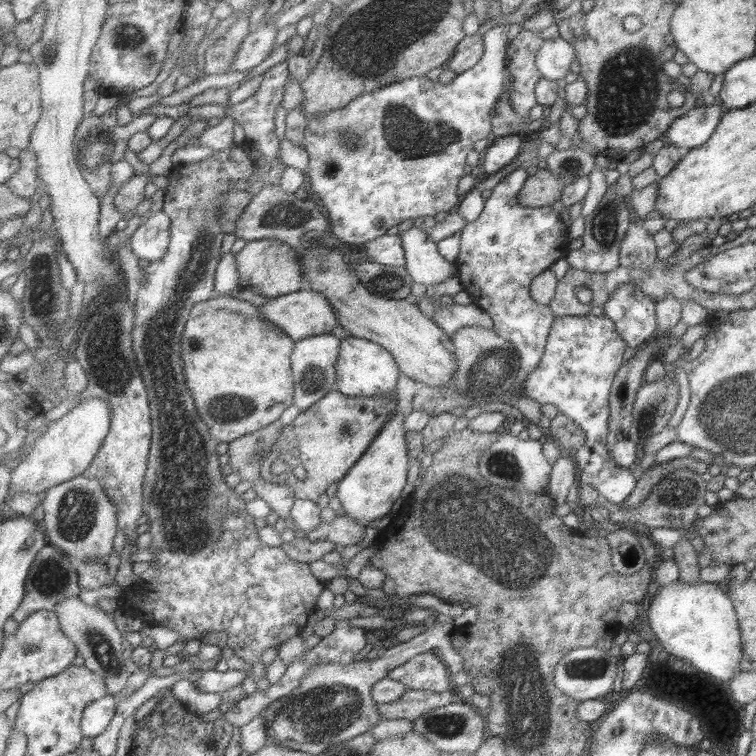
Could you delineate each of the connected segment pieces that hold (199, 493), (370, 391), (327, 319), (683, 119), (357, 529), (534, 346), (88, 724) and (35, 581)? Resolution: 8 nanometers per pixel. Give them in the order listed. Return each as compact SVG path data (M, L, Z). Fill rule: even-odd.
M243 149L238 150L227 150L227 151L214 151L213 154L206 159L202 159L194 163L182 164L181 168L175 168L173 174L171 174L171 181L167 187L163 209L171 217L172 220L172 234L171 242L167 250L167 254L161 258L161 260L151 261L148 266L141 269L145 279L139 280L139 289L135 296L135 328L134 328L134 349L135 355L138 356L139 367L141 373L143 373L144 382L147 384L147 391L150 397L150 404L152 409L152 426L154 429L154 436L152 437L152 448L150 451L150 466L147 469L147 480L145 482L145 496L144 514L148 517L147 524L149 526L148 532L152 535L152 544L149 549L156 556L157 559L151 565L157 566L155 572L157 573L157 579L151 582L138 582L132 586L125 588L129 592L134 593L135 596L131 595L131 599L125 601L125 606L121 606L124 609L130 609L137 614L137 616L145 616L145 620L149 620L148 623L158 622L158 625L162 625L168 629L178 632L180 640L193 640L197 639L197 636L201 632L211 632L213 630L224 630L228 634L228 648L235 652L235 655L241 657L246 663L252 664L259 661L260 657L267 648L279 649L280 646L289 641L296 640L300 632L307 626L307 620L311 618L311 614L315 612L317 608L317 600L321 596L321 592L325 590L326 582L315 576L311 572L310 563L298 562L289 558L287 552L282 546L275 547L269 546L266 541L259 539L259 532L257 532L257 526L255 526L255 520L251 522L249 520L249 513L246 510L247 503L243 498L243 493L237 493L235 488L231 488L227 482L225 482L225 476L221 472L221 462L219 462L219 452L217 452L217 446L220 441L216 440L210 433L211 428L203 421L200 416L199 410L197 409L195 400L193 398L193 392L189 390L189 384L187 383L187 376L185 374L185 361L183 361L182 355L182 336L186 331L186 326L190 315L193 314L194 307L199 303L203 303L206 300L217 298L219 294L216 292L216 274L218 266L220 265L223 252L223 238L225 238L225 230L223 230L221 216L221 203L223 203L223 197L229 193L229 191L235 190L231 188L233 183L237 181L248 181L252 174L255 172L254 161L249 158L249 154ZM228 517L242 517L245 521L245 528L238 531L234 537L237 539L230 547L223 548L221 546L221 538L223 538L223 524Z
M349 335L342 339L342 350L338 360L336 389L346 396L373 397L390 396L396 393L402 370L390 349L375 341Z
M305 287L300 291L270 299L265 305L259 307L256 313L275 322L296 341L331 333L331 330L340 324L339 314L335 310L335 306L331 304L331 300L323 292L315 292L315 290Z
M719 101L711 105L694 106L671 121L663 139L682 151L697 148L707 142L726 110Z
M348 515L338 516L330 523L321 522L316 530L308 534L311 542L318 540L330 540L336 542L339 547L359 544L365 534L365 526Z
M518 167L496 184L491 196L486 199L486 207L482 215L475 222L467 223L462 230L461 254L457 260L458 277L463 281L465 290L471 292L474 301L492 316L495 332L511 341L521 354L520 367L527 375L515 392L525 388L528 376L539 367L546 338L550 334L555 317L548 305L539 304L535 301L535 297L531 296L532 283L543 271L553 266L555 260L565 259L565 254L569 251L565 224L561 224L559 216L550 206L549 216L539 216L539 208L528 207L519 202L519 194L522 194L528 179L530 179L529 172L525 168Z
M113 695L103 696L87 706L83 712L82 731L86 737L95 738L103 734L117 714L117 704Z
M47 544L39 551L39 556L31 565L30 575L26 582L26 598L23 604L14 612L12 618L18 623L30 618L31 614L42 610L55 610L59 603L67 597L77 596L82 590L76 561L55 545Z

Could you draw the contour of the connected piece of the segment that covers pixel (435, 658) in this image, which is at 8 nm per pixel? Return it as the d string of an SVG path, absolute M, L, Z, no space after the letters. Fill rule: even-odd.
M429 651L395 668L390 677L405 683L409 689L442 693L454 689L450 671L440 652Z

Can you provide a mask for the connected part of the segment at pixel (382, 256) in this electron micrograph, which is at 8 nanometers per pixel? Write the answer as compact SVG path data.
M398 232L395 235L381 235L378 239L365 244L368 256L373 256L375 261L391 265L407 267L407 258L403 239Z

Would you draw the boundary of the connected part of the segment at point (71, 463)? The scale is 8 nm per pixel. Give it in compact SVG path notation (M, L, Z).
M93 398L80 403L50 424L46 432L37 439L32 451L20 464L13 465L11 491L3 507L9 506L9 498L13 498L17 492L47 492L51 487L83 475L94 463L107 436L110 435L113 419L112 406L109 402Z

